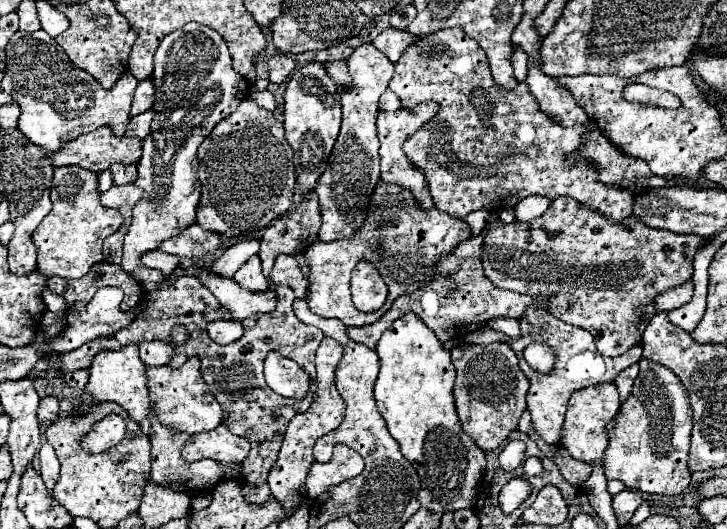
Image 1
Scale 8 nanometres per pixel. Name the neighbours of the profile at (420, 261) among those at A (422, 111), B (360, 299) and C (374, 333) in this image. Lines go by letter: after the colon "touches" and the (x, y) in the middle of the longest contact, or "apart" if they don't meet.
A: touches (409, 193)
B: touches (381, 277)
C: touches (413, 292)

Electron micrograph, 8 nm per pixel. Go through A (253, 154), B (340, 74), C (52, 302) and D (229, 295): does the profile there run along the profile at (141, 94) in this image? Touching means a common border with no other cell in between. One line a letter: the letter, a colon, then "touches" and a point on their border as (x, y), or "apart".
A: apart
B: apart
C: apart
D: apart

